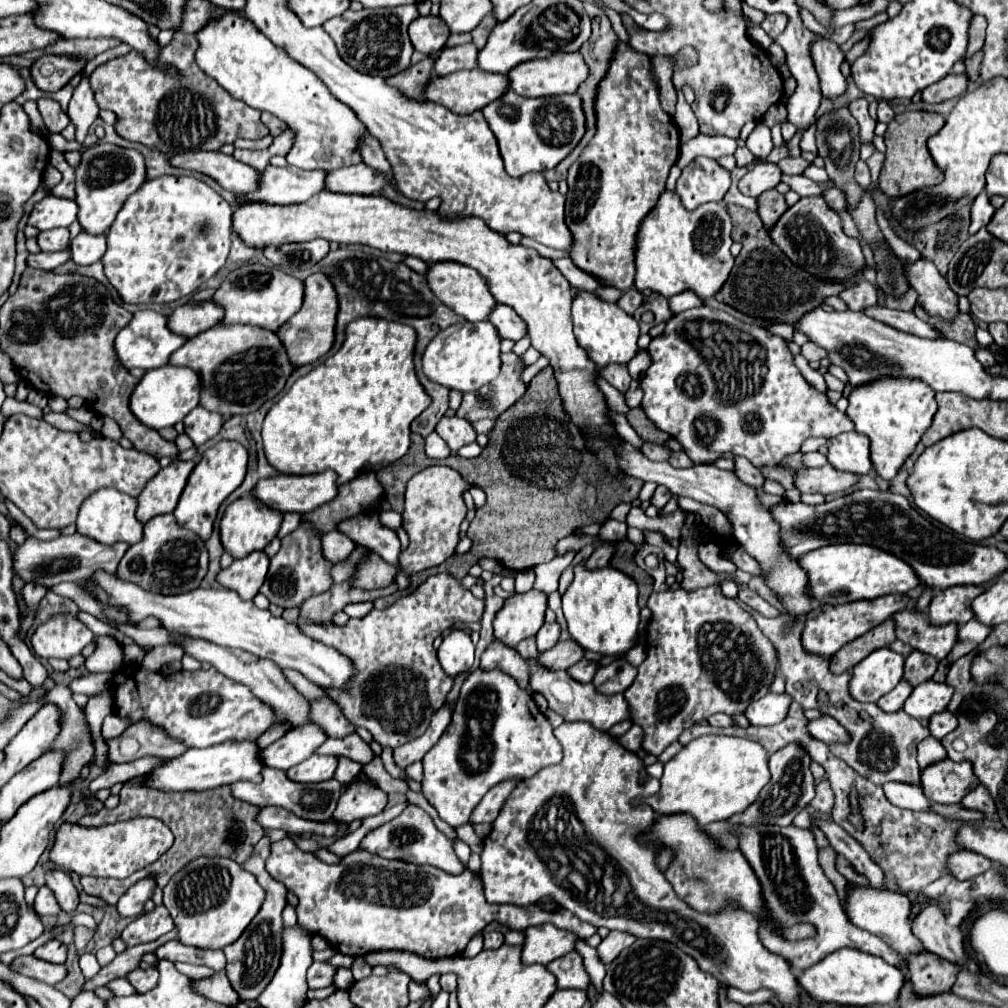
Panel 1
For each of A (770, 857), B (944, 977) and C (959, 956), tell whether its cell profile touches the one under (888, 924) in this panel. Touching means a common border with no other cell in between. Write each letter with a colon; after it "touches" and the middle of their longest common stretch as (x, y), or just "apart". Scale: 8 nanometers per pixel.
A: touches (872, 933)
B: touches (915, 953)
C: touches (916, 936)

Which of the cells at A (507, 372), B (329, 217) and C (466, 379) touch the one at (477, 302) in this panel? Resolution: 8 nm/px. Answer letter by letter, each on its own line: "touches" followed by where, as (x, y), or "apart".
A: apart
B: touches (474, 269)
C: touches (476, 320)

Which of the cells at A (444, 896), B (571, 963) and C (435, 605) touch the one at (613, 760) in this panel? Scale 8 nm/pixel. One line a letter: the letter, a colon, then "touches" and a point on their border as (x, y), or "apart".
A: touches (502, 903)
B: apart
C: apart

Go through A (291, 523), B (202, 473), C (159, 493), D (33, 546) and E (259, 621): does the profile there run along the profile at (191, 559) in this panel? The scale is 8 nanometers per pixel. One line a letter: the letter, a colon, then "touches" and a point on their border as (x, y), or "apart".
A: apart
B: touches (188, 528)
C: touches (158, 515)
D: touches (120, 558)
E: touches (151, 591)

